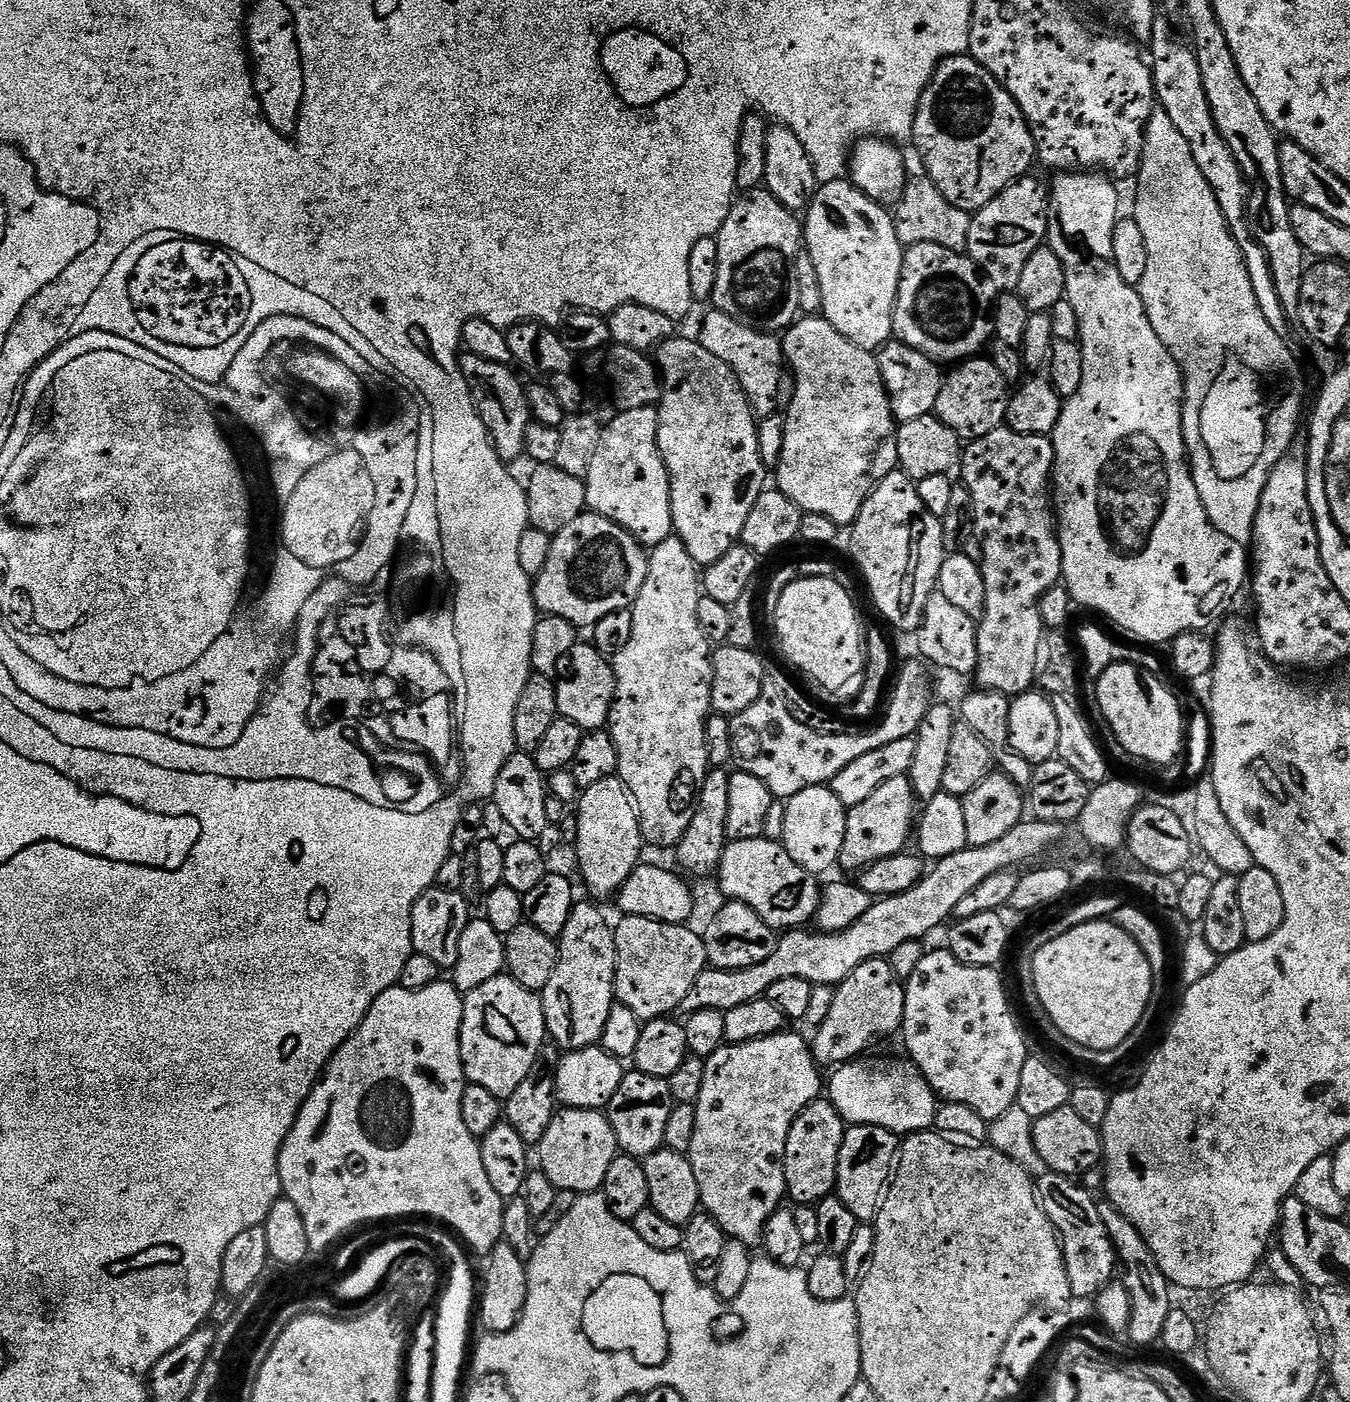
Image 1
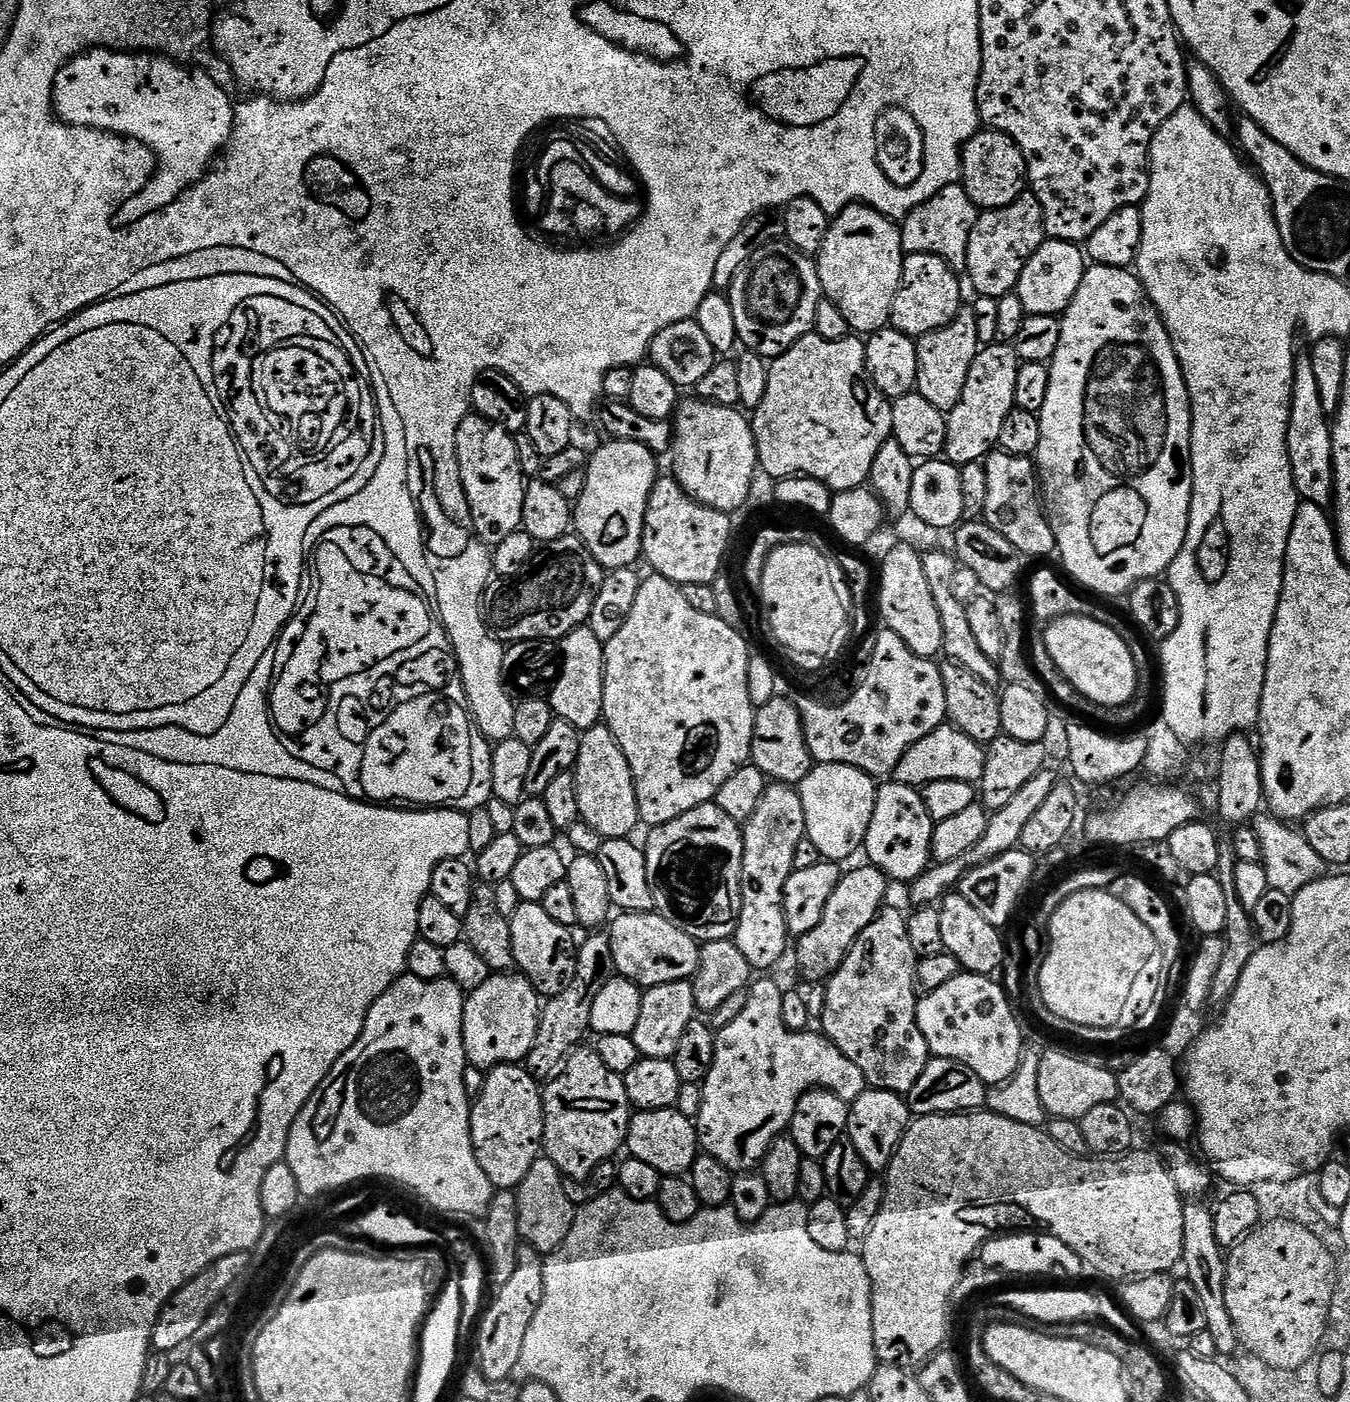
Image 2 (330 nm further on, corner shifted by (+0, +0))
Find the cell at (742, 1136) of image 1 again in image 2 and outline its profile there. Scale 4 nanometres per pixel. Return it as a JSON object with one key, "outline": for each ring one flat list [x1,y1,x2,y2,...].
{"outline":[[759,979,747,989,748,997,746,998,746,1006,742,1010,742,1014,738,1014,738,1018,734,1018,734,1022,730,1022,730,1026,726,1026,716,1032,714,1066,710,1066,710,1074,704,1080,700,1089,700,1093,702,1094,702,1106,700,1107,700,1113,694,1118,696,1138,699,1147,703,1149,707,1155,718,1158,718,1162,722,1162,722,1166,726,1166,734,1174,759,1169,760,1160,766,1154,770,1142,775,1136,781,1135,781,1133,791,1125,792,1119,794,1118,794,1110,798,1106,798,1102,805,1094,811,1092,813,1088,825,1088,827,1092,838,1094,838,1098,842,1098,851,1106,869,1087,866,1078,862,1074,862,1070,858,1070,858,1066,854,1066,854,1062,850,1062,850,1058,846,1058,846,1054,842,1054,842,1050,838,1050,838,1046,834,1046,834,1042,830,1042,827,1036,821,1034,819,1031,816,1031,817,1033,812,1032,813,1030,805,1030,802,1032,792,1032,789,1030,786,1026,786,1022,782,1022,782,998,784,997,782,988,779,988,772,980,758,980]]}

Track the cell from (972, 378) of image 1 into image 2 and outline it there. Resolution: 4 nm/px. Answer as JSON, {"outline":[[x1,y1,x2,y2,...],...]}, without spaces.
{"outline":[[968,306,961,307,960,312,945,328,934,330,930,334,919,337,915,341,917,350,917,376,915,391,938,406,938,410,949,413,958,406,962,398,962,390,966,390,966,374,970,374,970,366,974,358,982,351,980,344,980,324]]}

